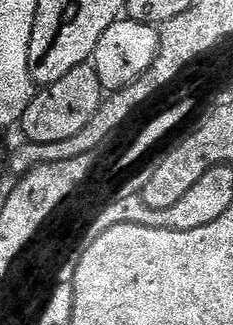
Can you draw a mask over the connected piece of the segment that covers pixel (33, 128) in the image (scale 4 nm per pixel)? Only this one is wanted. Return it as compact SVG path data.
M93 64L72 67L68 75L63 75L58 82L41 86L28 103L20 122L20 130L27 142L60 143L60 139L72 139L72 135L80 135L88 123L92 123L92 115L104 100L104 90L100 83L100 75L96 75Z

